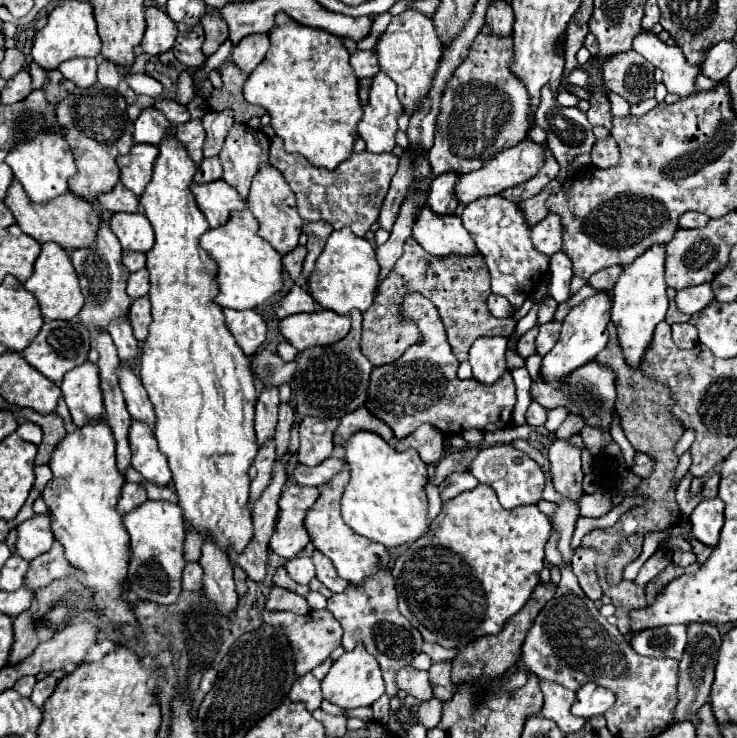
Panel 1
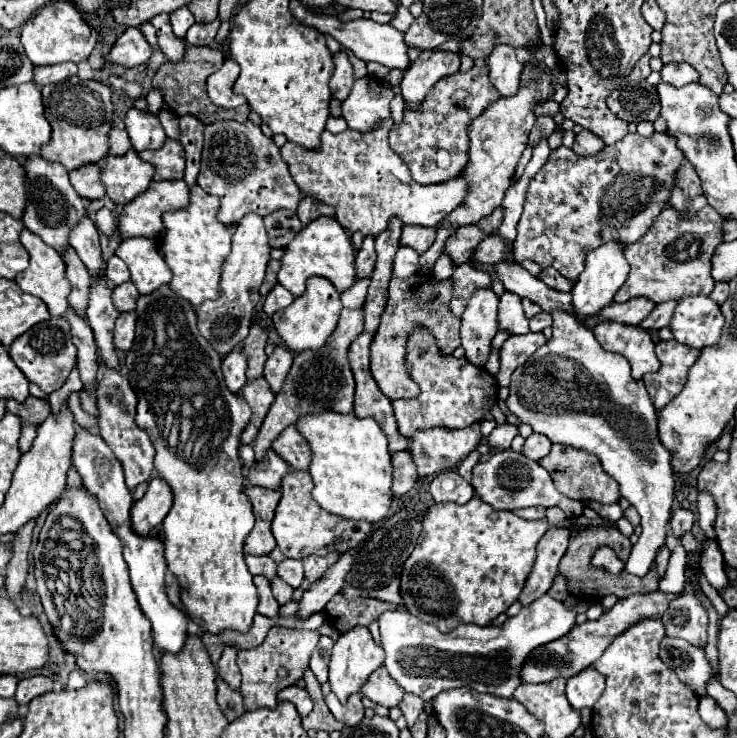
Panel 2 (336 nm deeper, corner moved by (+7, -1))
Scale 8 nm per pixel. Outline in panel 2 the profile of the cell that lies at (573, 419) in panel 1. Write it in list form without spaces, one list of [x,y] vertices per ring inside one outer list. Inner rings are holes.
[[[534,432],[532,436],[526,438],[526,444],[522,448],[522,454],[528,454],[532,460],[538,462],[540,458],[544,458],[550,452],[550,448],[552,448],[552,442],[548,440],[548,436]]]

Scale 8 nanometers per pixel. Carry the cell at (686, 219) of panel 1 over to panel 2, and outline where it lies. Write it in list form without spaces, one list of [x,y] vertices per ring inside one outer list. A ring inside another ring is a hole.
[[[684,162],[684,168],[680,168],[680,172],[678,172],[678,180],[676,180],[676,188],[672,190],[670,204],[684,218],[696,214],[698,210],[702,210],[708,204],[706,196],[702,192],[700,178],[690,162]]]

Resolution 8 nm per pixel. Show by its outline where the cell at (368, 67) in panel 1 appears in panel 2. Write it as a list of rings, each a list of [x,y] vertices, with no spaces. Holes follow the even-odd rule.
[[[340,50],[338,54],[334,54],[334,74],[330,78],[330,90],[332,90],[332,96],[338,98],[338,100],[344,100],[350,90],[352,90],[352,84],[354,84],[354,76],[352,76],[352,62],[348,58],[348,54],[344,50]]]

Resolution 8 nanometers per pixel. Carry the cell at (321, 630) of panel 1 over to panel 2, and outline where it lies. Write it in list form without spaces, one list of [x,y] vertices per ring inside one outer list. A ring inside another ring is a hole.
[[[274,626],[268,630],[268,634],[260,646],[250,648],[250,650],[240,650],[238,652],[238,666],[242,672],[240,692],[244,696],[246,710],[276,708],[276,704],[278,704],[276,694],[282,688],[296,684],[304,676],[304,672],[308,670],[308,664],[310,664],[312,648],[316,648],[318,640],[320,640],[318,630],[296,630],[296,628]]]

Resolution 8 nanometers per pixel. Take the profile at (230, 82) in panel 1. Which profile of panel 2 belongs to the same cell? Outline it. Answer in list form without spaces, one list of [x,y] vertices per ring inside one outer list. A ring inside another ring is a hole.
[[[188,46],[184,58],[174,66],[172,62],[166,62],[156,76],[152,78],[152,86],[160,86],[164,88],[164,104],[166,108],[170,108],[176,116],[196,116],[202,124],[212,124],[218,120],[236,120],[236,122],[246,122],[248,116],[244,116],[244,106],[236,108],[236,110],[224,110],[218,108],[216,104],[210,102],[208,94],[206,94],[206,78],[216,72],[224,62],[224,54],[218,48],[210,48],[210,46]]]

